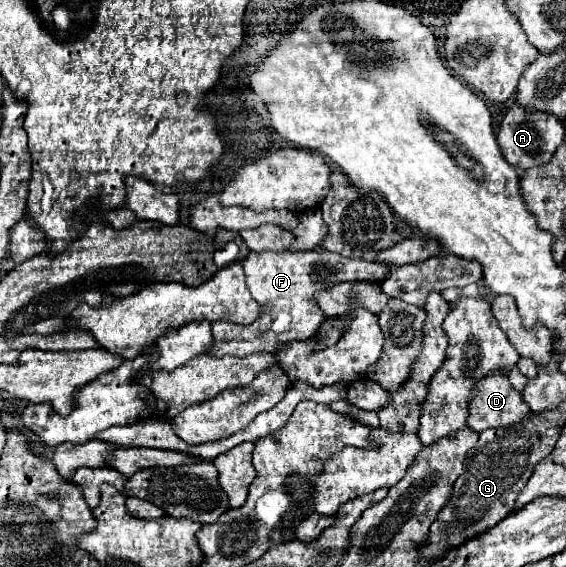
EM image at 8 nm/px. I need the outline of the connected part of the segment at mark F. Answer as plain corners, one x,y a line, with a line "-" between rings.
283,251
283,253
249,253
245,263
243,263
245,275
247,275
247,287
253,293
253,299
257,303
261,303
261,315
253,325
247,327
239,327
233,323
213,323
211,325
211,333
213,333
213,347
211,347
211,355
215,357
223,357
223,355
233,355
233,357
245,357
251,353
271,353
275,355
277,349
281,345
293,343
293,341
307,341
315,337
315,331
319,327
319,323
323,321
323,313
319,311
319,307
315,307
315,303
311,303
311,295
315,291
321,291
323,287
333,287
335,283
341,281
383,281
389,275
389,267
383,263
373,263
373,261
365,261
365,259
347,259
343,255
331,255
327,251

